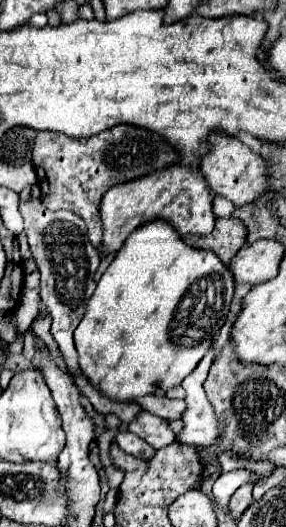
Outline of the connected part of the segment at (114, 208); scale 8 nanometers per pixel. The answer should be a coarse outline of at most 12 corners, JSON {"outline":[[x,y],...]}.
{"outline":[[197,165],[165,167],[101,199],[101,253],[163,219],[209,235],[213,193]]}

